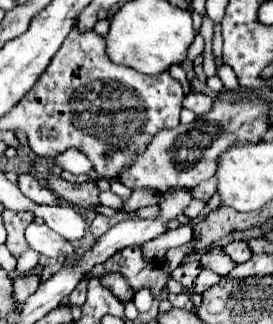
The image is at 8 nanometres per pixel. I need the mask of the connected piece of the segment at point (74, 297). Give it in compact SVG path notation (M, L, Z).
M83 279L79 285L77 285L77 289L69 295L69 305L71 307L81 307L83 303L85 303L85 293L87 293L87 279Z

